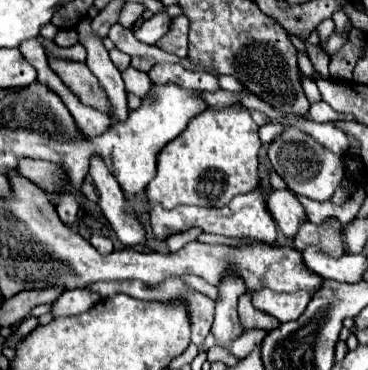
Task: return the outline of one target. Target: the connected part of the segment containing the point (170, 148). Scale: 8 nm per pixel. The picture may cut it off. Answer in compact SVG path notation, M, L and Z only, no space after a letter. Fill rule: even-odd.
M207 108L189 122L185 132L161 150L157 158L157 176L147 186L147 198L165 208L175 208L179 204L221 208L229 204L233 196L257 188L259 148L259 126L253 122L249 108Z

